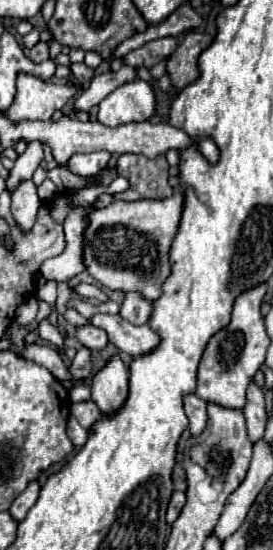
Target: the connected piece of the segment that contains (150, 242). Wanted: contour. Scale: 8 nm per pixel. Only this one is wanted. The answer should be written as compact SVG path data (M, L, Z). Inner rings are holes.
M173 193L169 199L145 199L145 201L113 201L107 207L91 209L87 213L87 227L83 231L83 263L89 275L93 275L103 287L127 291L139 291L145 299L155 301L161 295L161 283L169 275L169 247L177 233L183 209L183 195Z

